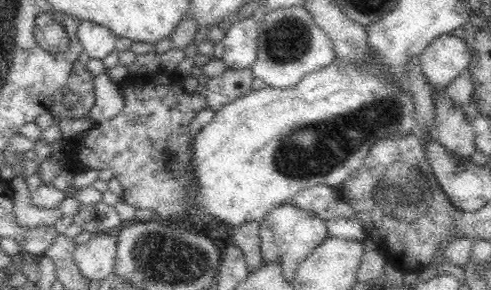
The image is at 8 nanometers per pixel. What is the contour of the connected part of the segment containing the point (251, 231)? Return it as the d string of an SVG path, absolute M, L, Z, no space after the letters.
M244 221L234 226L230 244L239 247L245 255L249 272L264 262L261 254L261 221Z

